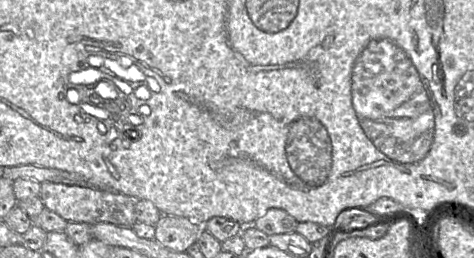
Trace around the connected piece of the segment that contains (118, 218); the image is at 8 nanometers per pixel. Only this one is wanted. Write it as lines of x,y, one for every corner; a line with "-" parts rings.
41,183
40,198
49,209
67,222
112,223
117,226
132,227
135,221
135,199
123,193
89,186
68,185
64,183

